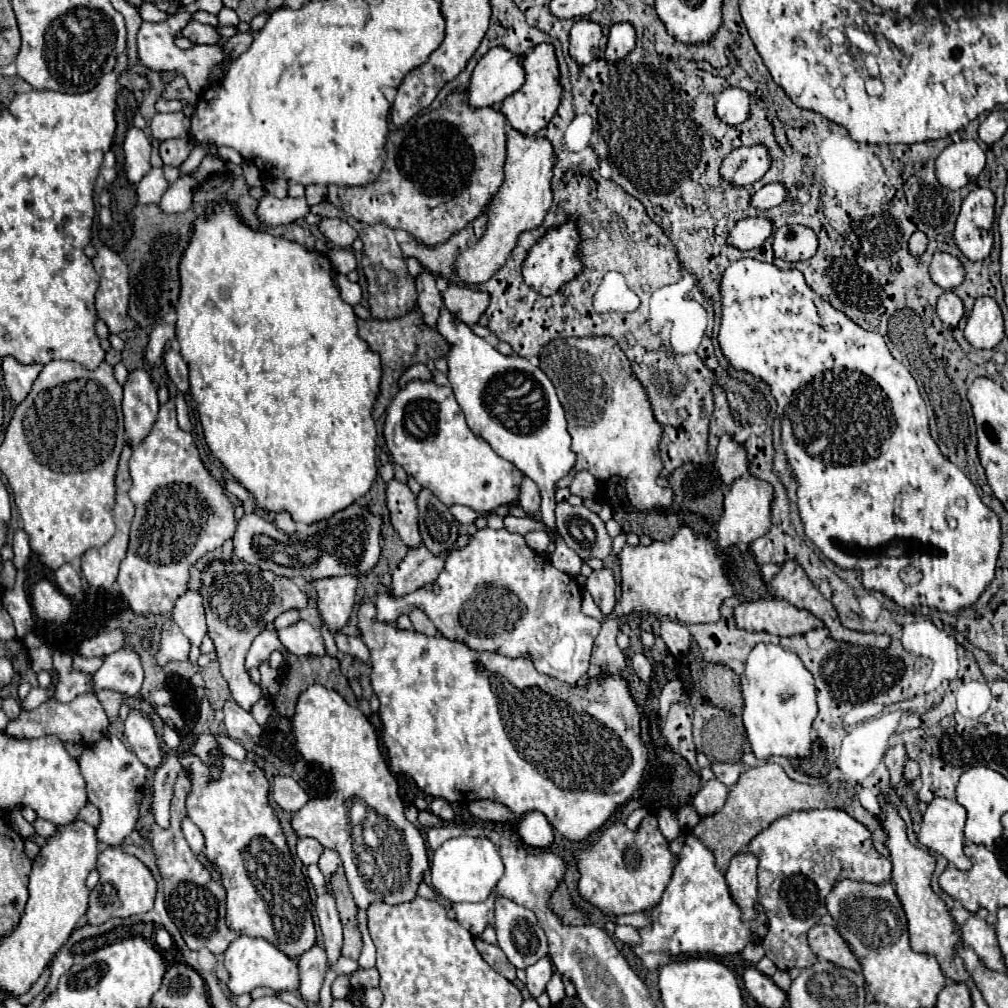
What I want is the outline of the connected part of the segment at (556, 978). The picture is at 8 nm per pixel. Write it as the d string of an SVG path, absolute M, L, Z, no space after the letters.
M555 972L553 978L549 980L549 984L547 984L547 994L549 994L549 998L551 998L551 1004L557 1004L557 1002L565 996L563 982L561 982L561 974L559 974L559 972Z

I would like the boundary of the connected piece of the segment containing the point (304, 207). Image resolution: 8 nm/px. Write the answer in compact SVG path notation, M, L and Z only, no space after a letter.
M267 194L265 198L259 200L257 216L267 224L267 226L277 226L277 224L291 224L295 220L301 220L309 214L309 204L303 198L275 198Z

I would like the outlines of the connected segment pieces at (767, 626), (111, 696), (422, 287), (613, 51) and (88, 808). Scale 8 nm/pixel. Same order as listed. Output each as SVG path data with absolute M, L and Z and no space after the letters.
M761 598L757 602L741 602L733 606L735 622L749 632L771 632L777 636L805 634L813 628L823 628L819 618L813 618L809 610L797 610L797 606L781 598Z
M97 690L97 694L95 694L95 696L99 698L99 702L101 702L101 706L105 708L107 716L109 716L111 720L115 720L115 718L117 718L119 704L123 702L123 700L121 700L121 696L115 696L115 692L113 692L113 690Z
M421 270L421 274L415 278L415 284L417 284L417 292L419 292L417 308L421 310L423 320L429 326L435 326L435 322L439 318L439 310L443 306L441 292L435 286L435 276L427 270Z
M617 22L613 24L609 38L607 38L607 50L605 50L605 58L609 62L621 60L623 56L627 56L635 46L635 26L629 22Z
M87 802L85 808L79 812L79 818L83 818L85 822L89 822L93 828L97 828L99 822L101 822L101 812L97 810L97 806L93 806L91 802Z

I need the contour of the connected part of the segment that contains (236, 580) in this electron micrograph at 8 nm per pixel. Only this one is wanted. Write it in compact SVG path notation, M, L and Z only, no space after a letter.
M213 560L201 572L201 598L207 616L209 638L215 642L217 658L221 664L221 674L225 676L231 698L243 708L251 710L253 704L263 696L261 688L255 686L249 674L243 668L245 654L255 640L281 612L291 608L303 608L307 604L307 594L301 592L297 584L293 584L285 576L277 576L273 572L261 570L257 566L233 568L231 560Z

